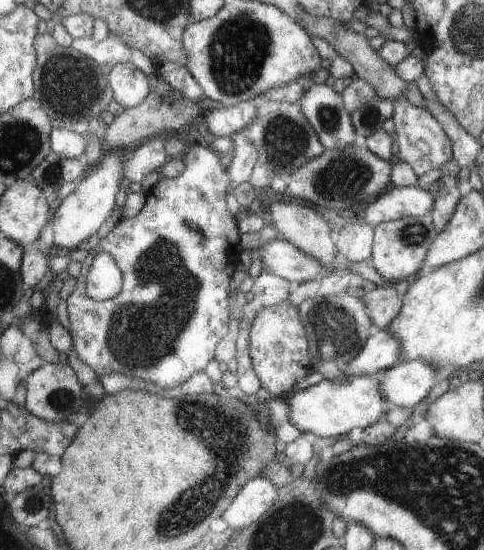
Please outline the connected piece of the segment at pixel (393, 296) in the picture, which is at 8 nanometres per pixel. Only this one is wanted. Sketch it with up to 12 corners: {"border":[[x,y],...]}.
{"border":[[375,286],[360,298],[377,329],[397,315],[401,299],[392,286]]}

